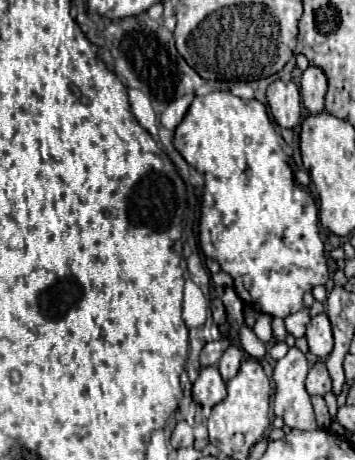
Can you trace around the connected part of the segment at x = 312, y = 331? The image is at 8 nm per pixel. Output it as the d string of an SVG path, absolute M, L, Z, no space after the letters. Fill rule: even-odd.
M324 312L314 316L312 322L308 324L306 340L308 340L310 352L314 356L318 356L318 358L326 358L332 352L332 346L334 346L332 328L330 328L330 320L328 320L328 316Z

